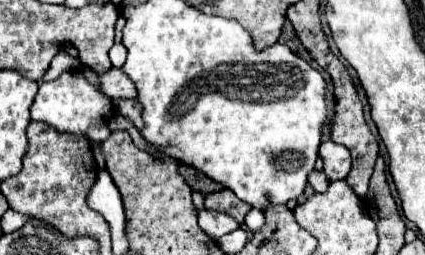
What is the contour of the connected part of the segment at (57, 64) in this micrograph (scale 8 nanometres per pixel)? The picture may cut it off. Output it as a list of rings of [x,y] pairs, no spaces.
[[[59,52],[53,60],[51,60],[51,66],[47,70],[47,74],[43,76],[43,80],[55,80],[61,72],[65,70],[79,70],[81,68],[81,62],[79,58],[71,56],[71,54],[65,54],[65,52]]]

